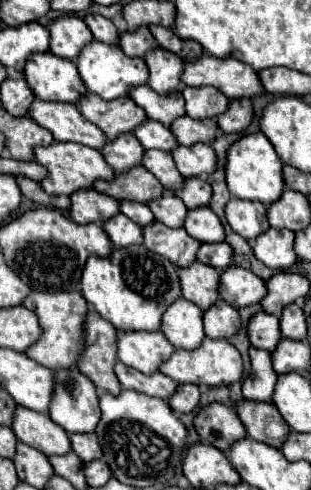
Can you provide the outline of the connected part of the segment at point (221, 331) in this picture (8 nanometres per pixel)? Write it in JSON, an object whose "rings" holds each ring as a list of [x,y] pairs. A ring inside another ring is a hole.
{"rings":[[[218,301],[204,311],[204,333],[210,339],[230,339],[240,331],[240,313],[226,301]]]}

